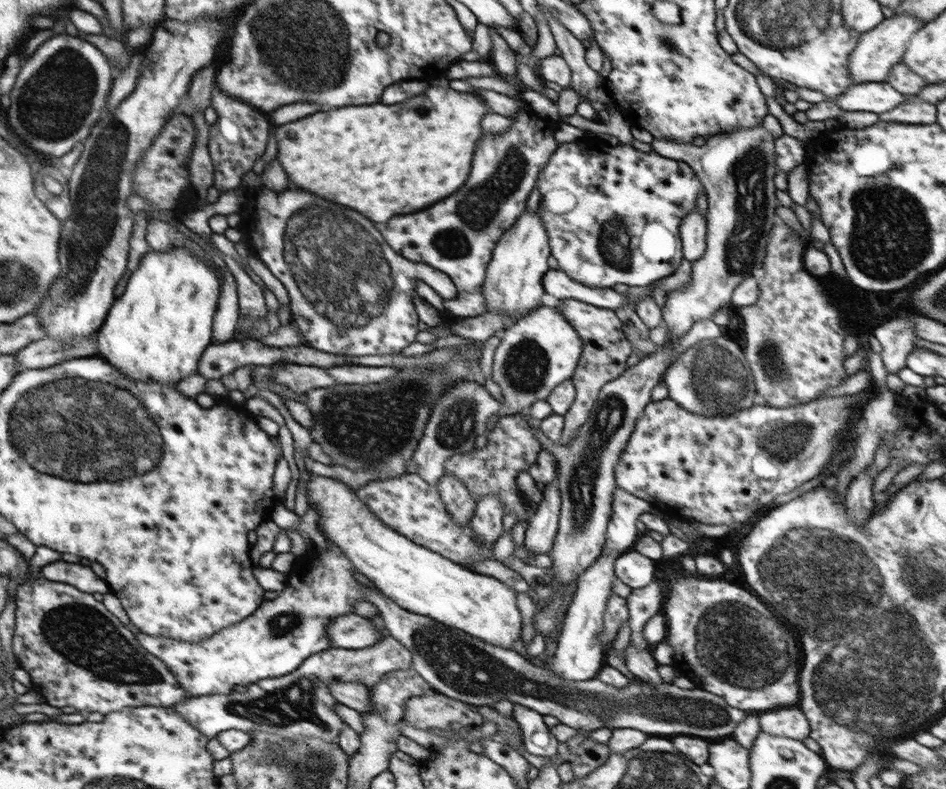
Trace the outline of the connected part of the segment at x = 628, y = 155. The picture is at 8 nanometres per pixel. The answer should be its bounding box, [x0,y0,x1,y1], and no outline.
[535,142,706,288]

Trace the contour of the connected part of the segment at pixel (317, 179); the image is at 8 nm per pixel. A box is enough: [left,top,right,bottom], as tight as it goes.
[276,84,491,222]

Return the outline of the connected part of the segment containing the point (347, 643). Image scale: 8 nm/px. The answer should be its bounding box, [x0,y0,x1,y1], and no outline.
[328,613,387,650]

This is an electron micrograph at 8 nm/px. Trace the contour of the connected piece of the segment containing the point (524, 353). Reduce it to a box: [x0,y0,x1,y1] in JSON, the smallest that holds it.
[492,298,582,416]

